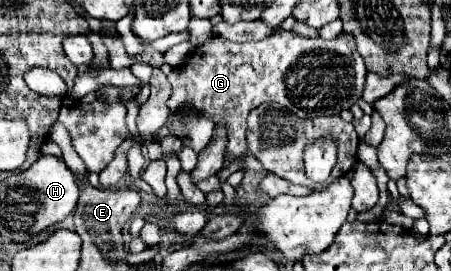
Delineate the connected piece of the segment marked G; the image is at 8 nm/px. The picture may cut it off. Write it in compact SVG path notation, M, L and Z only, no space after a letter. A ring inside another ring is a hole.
M274 30L264 40L242 44L214 36L194 50L186 66L178 66L168 74L172 84L168 108L176 114L182 104L192 104L212 122L224 122L228 126L226 156L228 160L238 160L248 150L244 134L252 108L264 102L278 102L300 118L340 114L362 98L366 74L368 70L356 50L356 42L346 32L334 40L324 40Z

